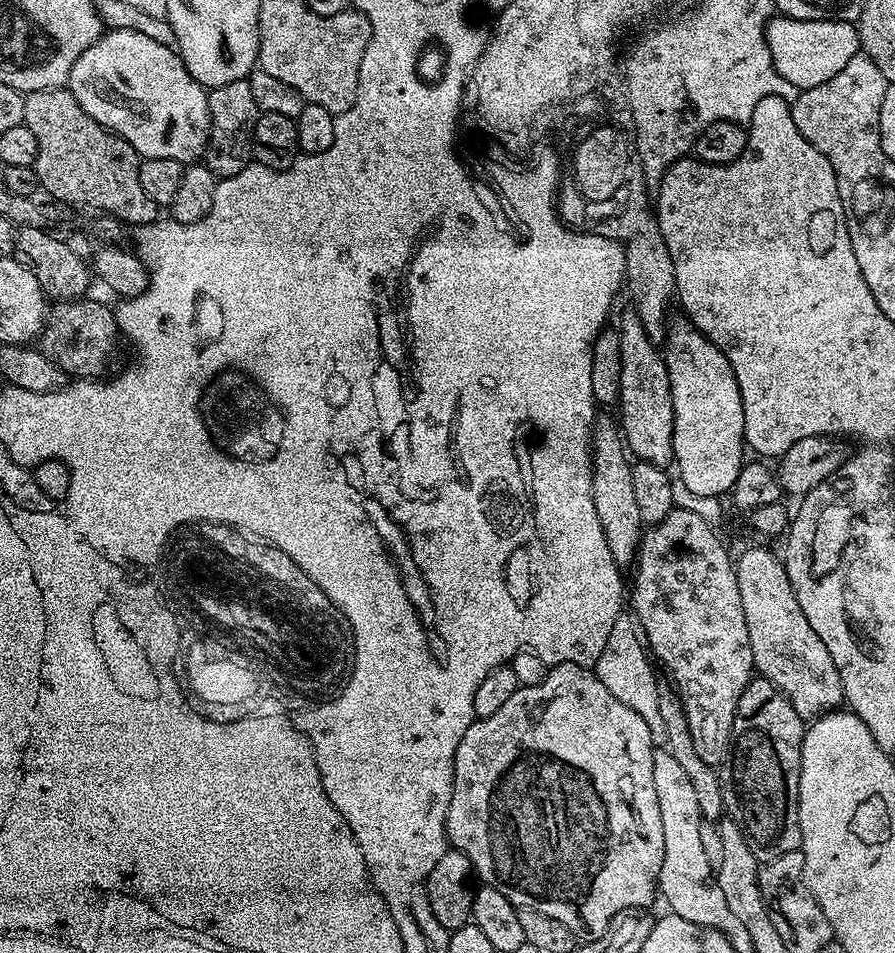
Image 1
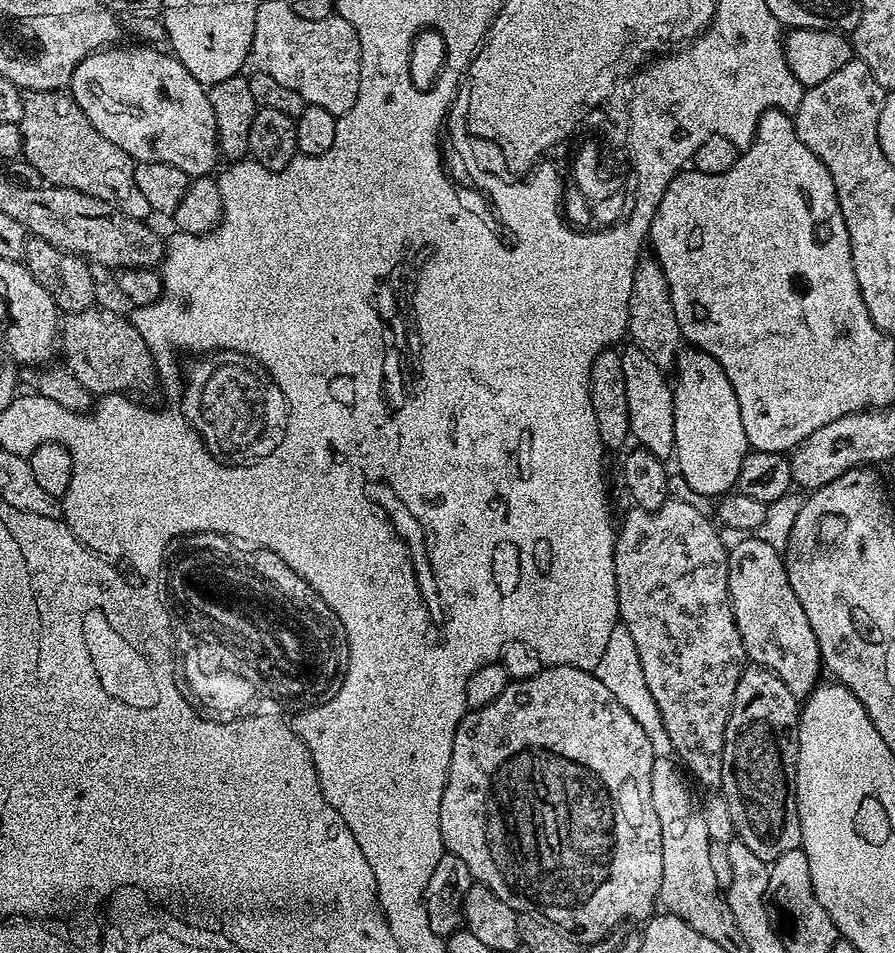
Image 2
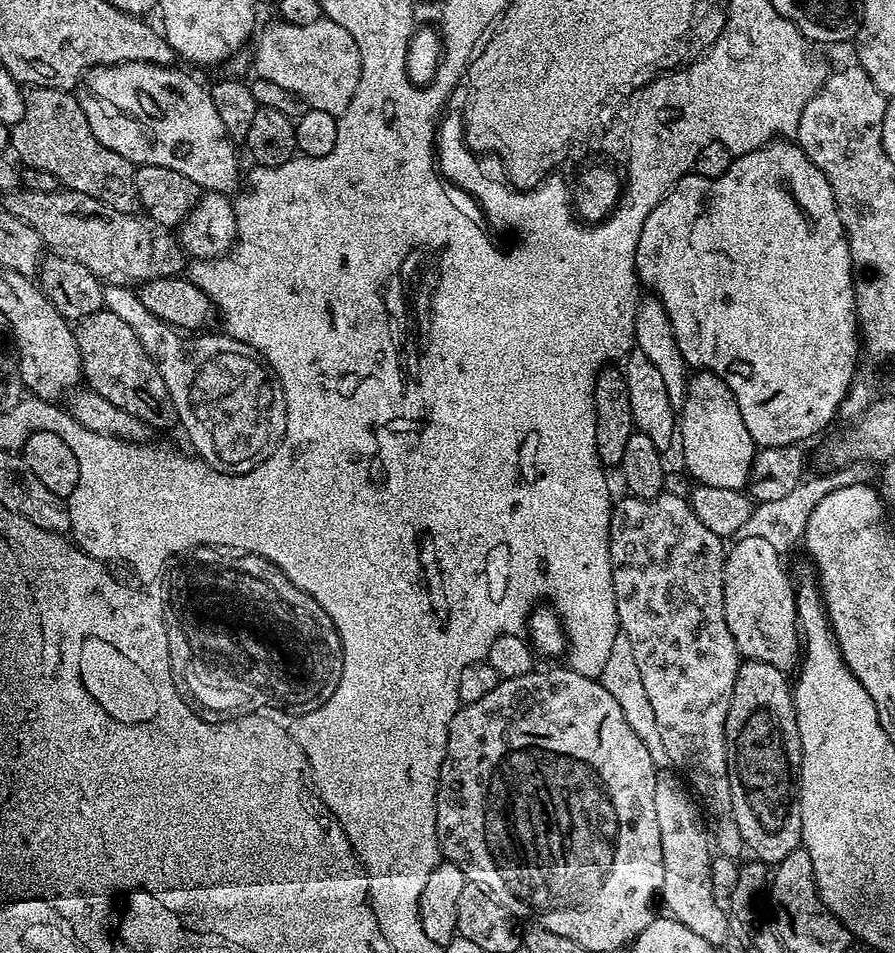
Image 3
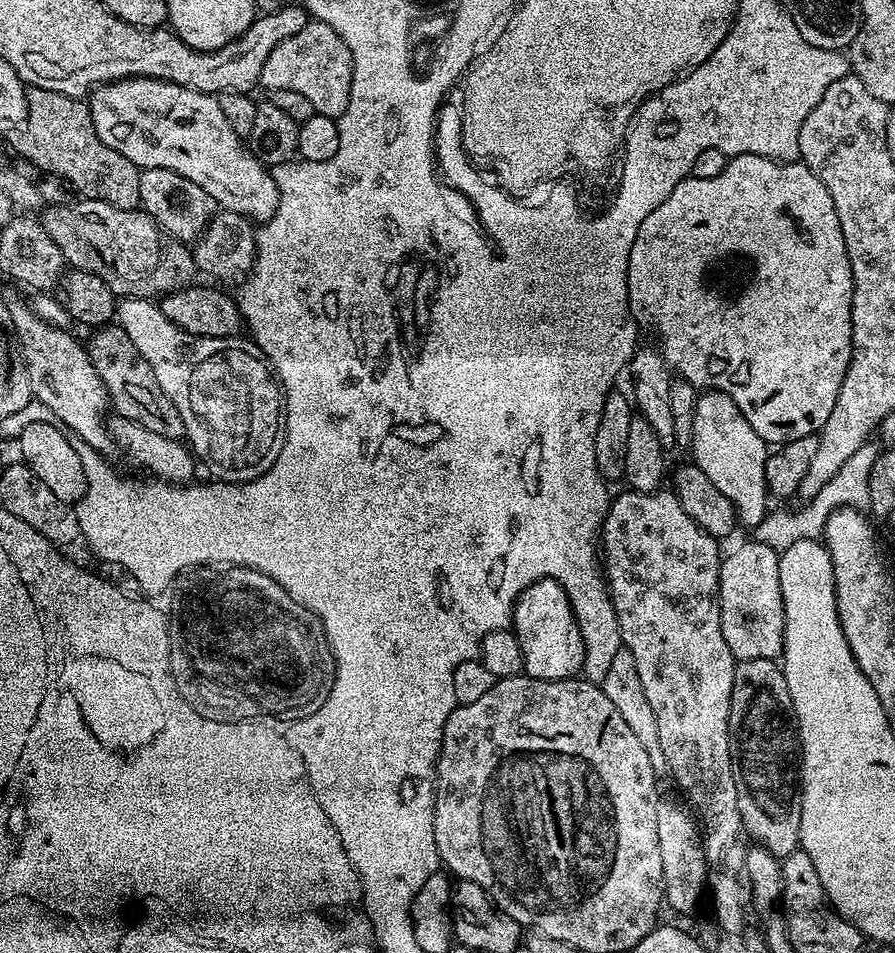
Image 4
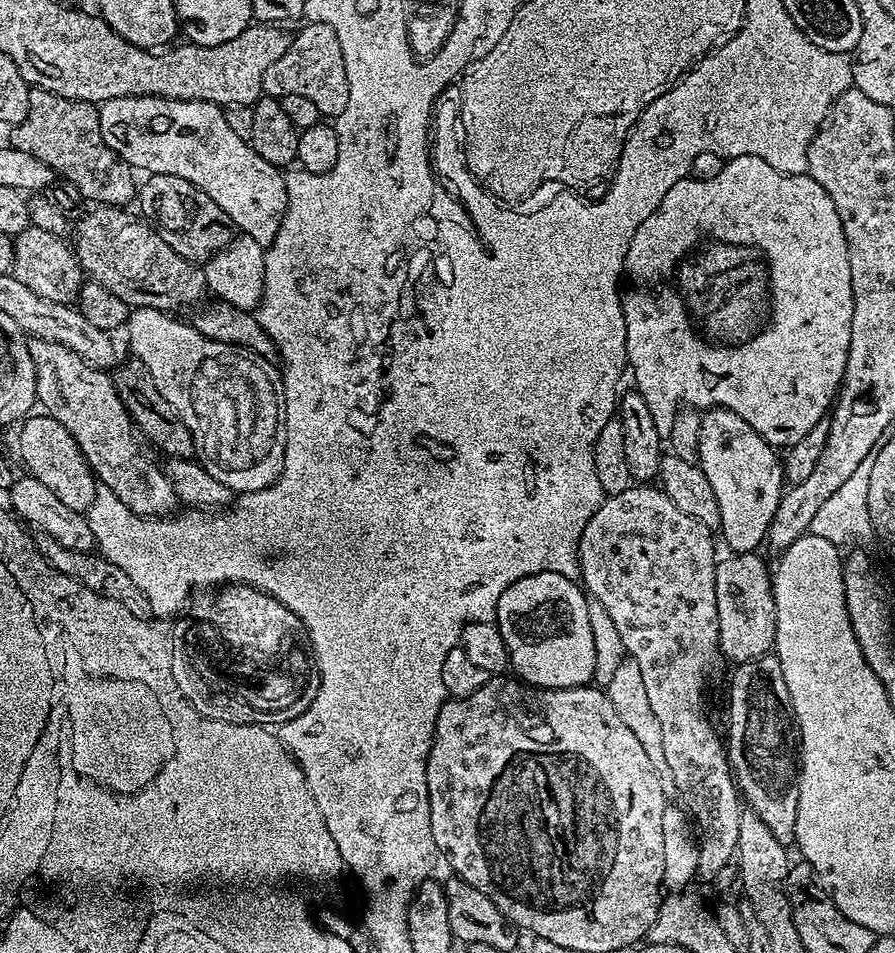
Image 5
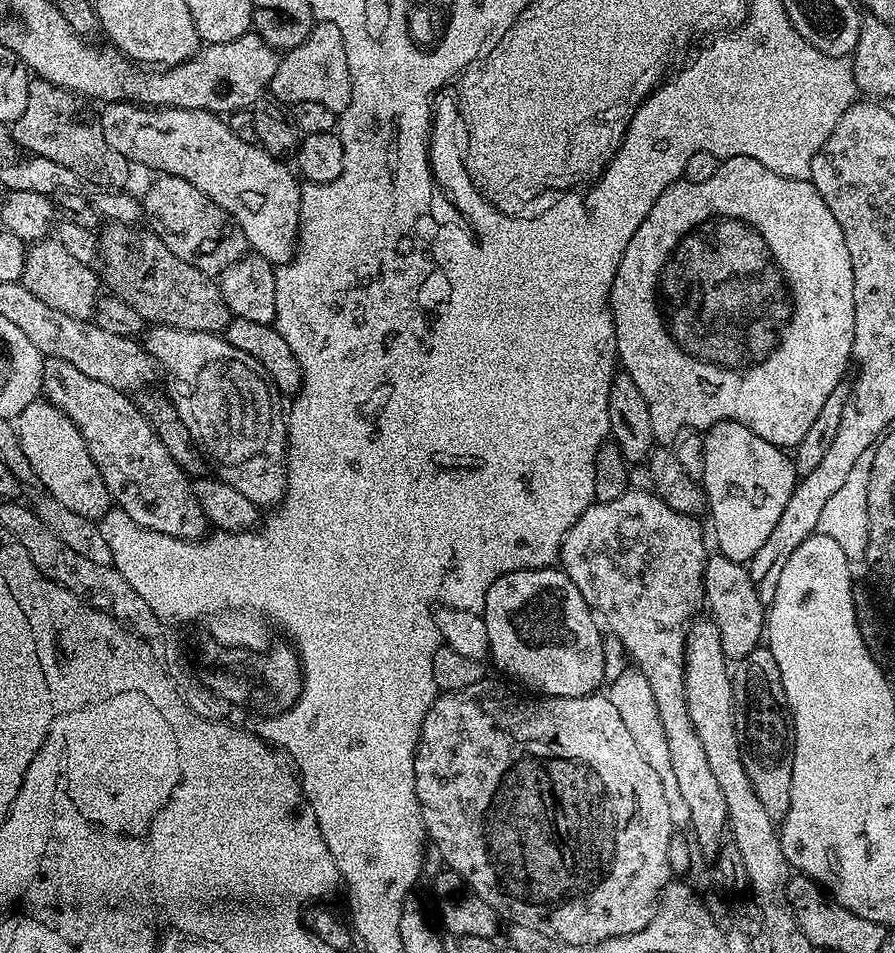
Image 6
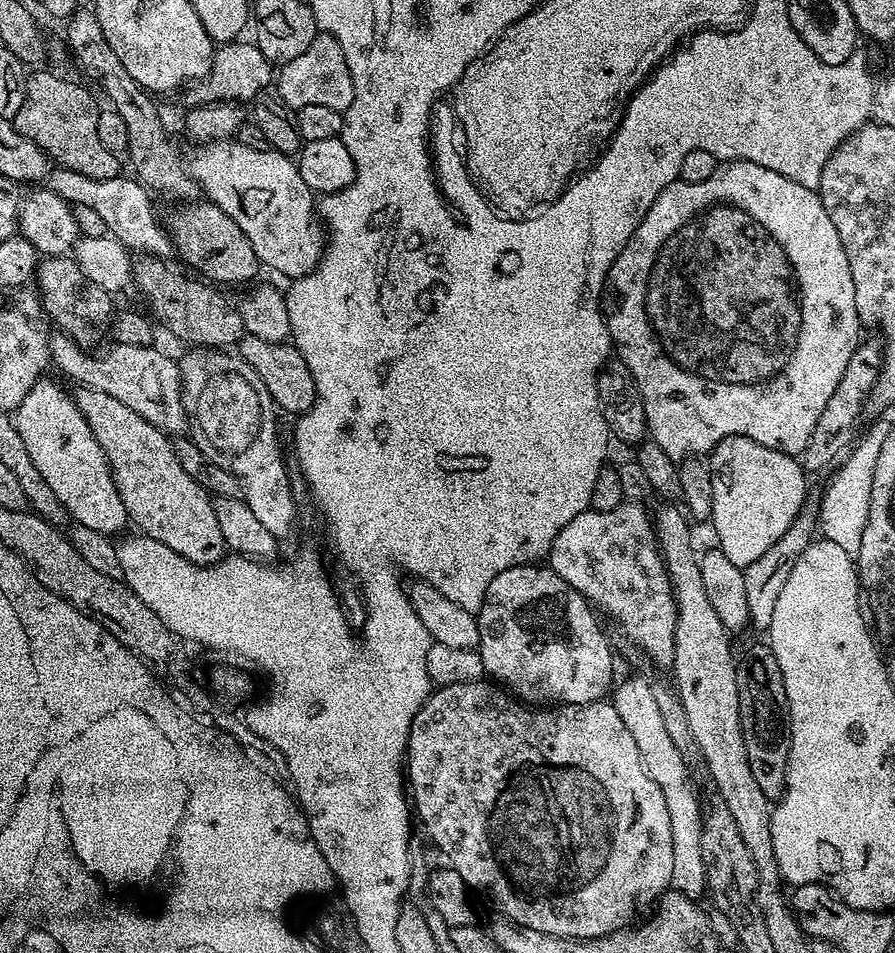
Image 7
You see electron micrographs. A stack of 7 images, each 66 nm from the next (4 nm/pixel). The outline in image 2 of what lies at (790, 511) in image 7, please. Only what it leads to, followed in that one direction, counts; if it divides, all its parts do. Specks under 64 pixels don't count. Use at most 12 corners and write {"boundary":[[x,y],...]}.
{"boundary":[[701,348],[674,369],[674,461],[698,494],[736,488],[738,394]]}

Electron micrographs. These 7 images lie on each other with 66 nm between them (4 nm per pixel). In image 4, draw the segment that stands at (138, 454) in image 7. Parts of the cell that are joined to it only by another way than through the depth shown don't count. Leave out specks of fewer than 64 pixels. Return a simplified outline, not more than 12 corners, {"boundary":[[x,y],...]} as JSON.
{"boundary":[[25,301],[7,306],[35,403],[113,451],[87,347]]}

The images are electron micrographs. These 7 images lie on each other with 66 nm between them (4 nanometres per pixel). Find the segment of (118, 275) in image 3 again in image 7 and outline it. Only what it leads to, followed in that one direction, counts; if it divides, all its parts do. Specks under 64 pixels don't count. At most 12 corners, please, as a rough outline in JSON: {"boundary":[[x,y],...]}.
{"boundary":[[144,254],[132,284],[178,339],[228,350],[246,334],[219,287]]}

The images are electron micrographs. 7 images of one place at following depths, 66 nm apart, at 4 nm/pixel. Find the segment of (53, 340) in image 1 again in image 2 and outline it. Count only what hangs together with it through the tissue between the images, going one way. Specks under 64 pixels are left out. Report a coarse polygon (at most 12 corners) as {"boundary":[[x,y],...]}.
{"boundary":[[127,315],[63,317],[58,352],[93,397],[140,394],[156,358]]}

